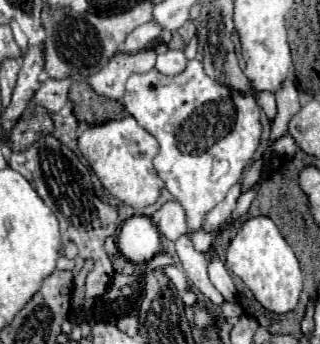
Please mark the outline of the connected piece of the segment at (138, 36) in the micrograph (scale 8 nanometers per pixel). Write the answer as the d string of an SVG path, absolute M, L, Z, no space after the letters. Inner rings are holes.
M147 22L147 24L135 28L127 36L127 40L123 42L123 50L125 52L137 52L137 50L141 50L145 46L151 46L151 44L155 44L159 34L161 34L161 28L157 28L157 24L153 24L153 22Z

